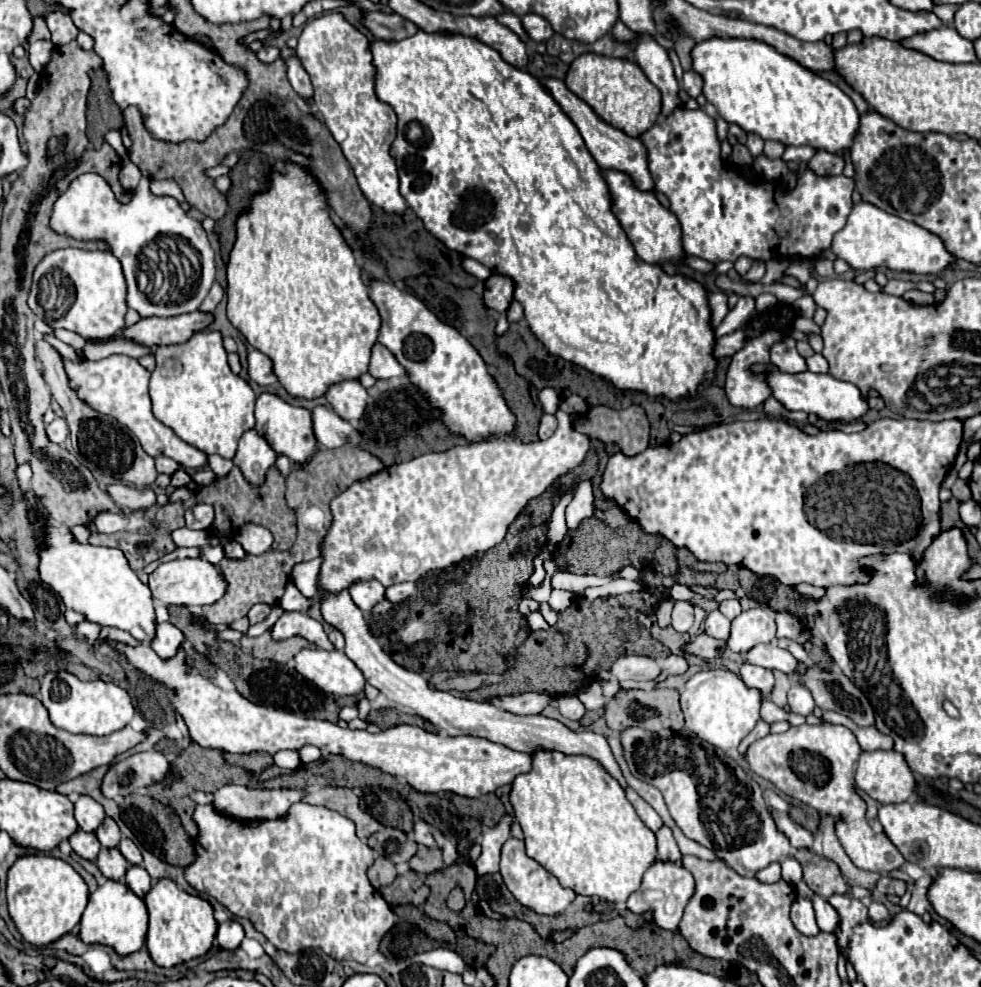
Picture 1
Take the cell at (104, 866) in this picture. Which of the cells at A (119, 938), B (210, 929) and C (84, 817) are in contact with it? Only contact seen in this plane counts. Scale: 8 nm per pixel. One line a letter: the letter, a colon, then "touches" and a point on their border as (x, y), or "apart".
A: touches (114, 880)
B: apart
C: apart

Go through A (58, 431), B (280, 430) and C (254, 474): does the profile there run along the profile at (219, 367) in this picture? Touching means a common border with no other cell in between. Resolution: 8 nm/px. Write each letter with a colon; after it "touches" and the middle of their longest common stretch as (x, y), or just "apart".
A: apart
B: touches (253, 413)
C: touches (239, 440)

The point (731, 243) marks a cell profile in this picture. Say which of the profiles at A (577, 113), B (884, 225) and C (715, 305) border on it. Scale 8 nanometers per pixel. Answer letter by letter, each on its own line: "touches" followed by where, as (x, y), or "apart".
A: touches (648, 163)
B: touches (841, 228)
C: apart

